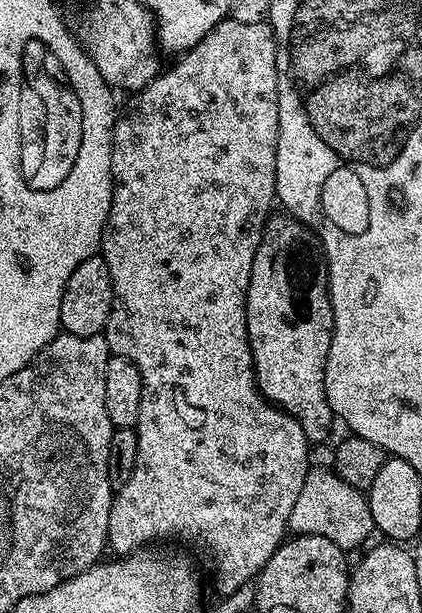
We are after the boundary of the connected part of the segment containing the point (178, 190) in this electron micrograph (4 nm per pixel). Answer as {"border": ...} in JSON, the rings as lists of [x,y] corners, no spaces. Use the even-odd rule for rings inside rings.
{"border":[[[227,16],[222,19],[220,24],[216,24],[216,28],[212,28],[212,32],[208,32],[208,36],[201,38],[191,50],[185,51],[175,62],[178,63],[171,70],[163,69],[158,77],[154,78],[143,90],[137,91],[131,97],[134,99],[127,104],[126,111],[123,114],[121,111],[117,115],[114,123],[114,143],[112,144],[114,195],[112,196],[112,204],[108,212],[106,226],[102,230],[102,244],[100,247],[100,257],[108,264],[108,272],[112,276],[114,299],[112,300],[112,308],[108,316],[108,324],[104,331],[104,337],[110,345],[111,354],[119,354],[128,360],[132,360],[132,364],[136,364],[136,368],[140,372],[140,380],[142,381],[142,395],[140,396],[140,414],[136,427],[138,431],[138,439],[136,440],[136,464],[132,468],[132,472],[128,476],[126,483],[123,486],[117,487],[114,495],[114,503],[110,509],[106,541],[109,549],[111,551],[114,549],[116,552],[115,555],[118,556],[125,556],[141,551],[143,548],[149,547],[146,545],[153,538],[166,538],[169,534],[175,534],[176,537],[183,538],[186,542],[195,542],[200,549],[207,550],[210,553],[210,562],[214,565],[214,586],[219,590],[220,595],[227,596],[236,592],[242,586],[247,585],[251,580],[257,579],[258,574],[264,568],[264,564],[268,564],[271,556],[278,551],[278,547],[282,545],[290,529],[289,516],[292,514],[293,505],[296,503],[296,498],[304,486],[306,474],[312,469],[312,463],[310,463],[310,450],[312,450],[312,446],[311,443],[306,441],[304,428],[300,428],[300,424],[291,414],[285,414],[283,410],[279,410],[274,403],[268,401],[258,390],[258,380],[254,376],[254,361],[252,360],[250,341],[248,340],[248,332],[246,331],[246,293],[248,292],[248,284],[250,283],[252,260],[256,256],[256,248],[262,239],[262,230],[266,226],[266,220],[272,214],[270,205],[275,205],[276,202],[274,185],[276,184],[276,144],[278,143],[278,73],[276,72],[276,40],[274,39],[274,29],[270,26],[269,21],[261,22],[260,24],[240,24],[240,20]]]}

